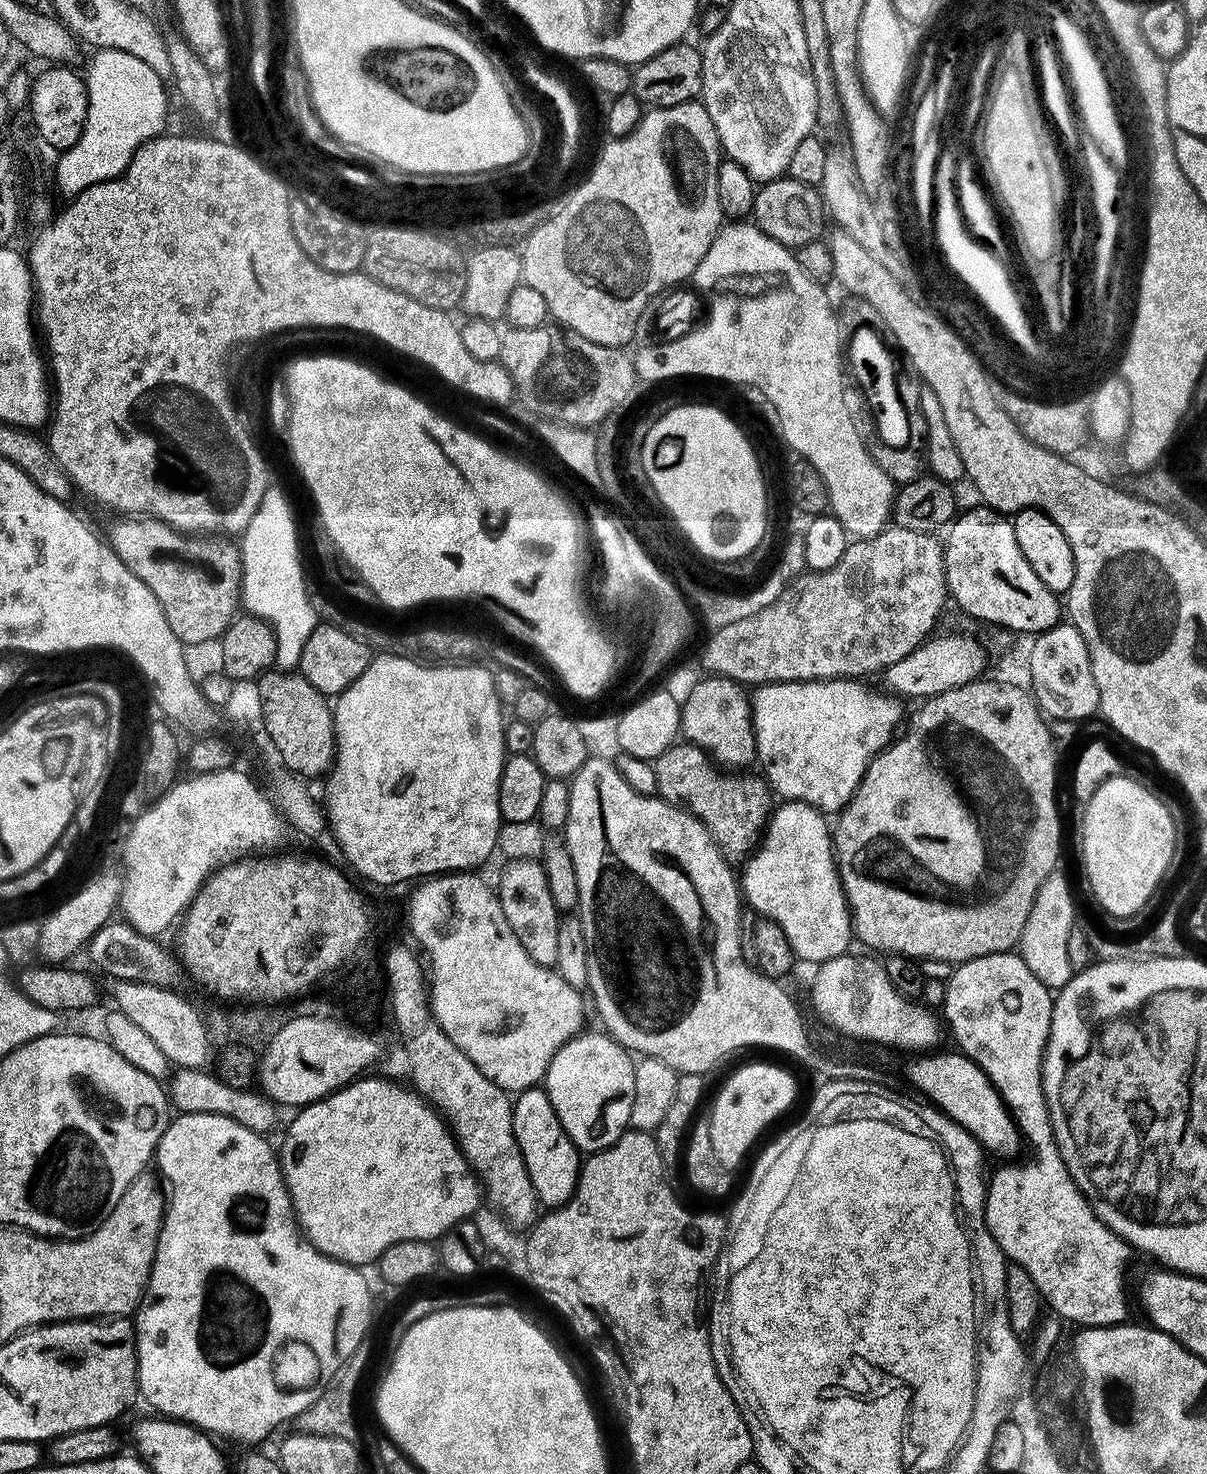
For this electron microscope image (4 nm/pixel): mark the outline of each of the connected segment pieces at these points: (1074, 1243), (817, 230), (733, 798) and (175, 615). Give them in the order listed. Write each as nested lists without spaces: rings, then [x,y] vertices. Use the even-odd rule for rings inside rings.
[[[1015,951],[986,954],[953,967],[952,976],[946,981],[942,1020],[947,1035],[949,1032],[956,1043],[953,1045],[988,1075],[1008,1107],[1019,1135],[1032,1147],[1032,1160],[1025,1164],[1001,1163],[1004,1165],[992,1177],[987,1177],[984,1221],[994,1242],[998,1242],[1011,1263],[1022,1266],[1022,1270],[1034,1278],[1041,1301],[1047,1307],[1049,1304],[1061,1321],[1069,1320],[1080,1328],[1105,1328],[1129,1319],[1124,1271],[1128,1268],[1130,1246],[1096,1217],[1090,1202],[1078,1190],[1074,1178],[1070,1178],[1052,1133],[1044,1087],[1040,1082],[1040,1063],[1050,1034],[1053,999],[1053,993],[1034,976]]]
[[[787,174],[778,180],[763,181],[757,187],[751,219],[760,222],[763,216],[764,221],[759,225],[762,234],[774,238],[774,242],[778,242],[783,248],[797,250],[825,235],[826,213],[821,189],[814,184],[798,182]]]
[[[677,742],[663,752],[653,763],[653,768],[655,770],[655,777],[658,778],[658,794],[661,799],[667,801],[668,804],[672,804],[676,807],[681,807],[690,813],[693,816],[698,817],[698,819],[707,826],[708,832],[711,834],[712,839],[717,845],[719,845],[721,852],[725,857],[732,862],[737,862],[736,860],[743,861],[745,858],[752,856],[753,852],[756,851],[758,845],[761,842],[762,837],[765,835],[766,829],[770,824],[770,817],[774,809],[774,796],[770,791],[767,783],[759,775],[756,776],[744,776],[748,774],[737,774],[734,772],[725,772],[722,771],[717,765],[713,762],[712,758],[708,754],[701,750],[696,744],[689,744],[687,742]]]
[[[150,516],[117,520],[106,533],[108,543],[125,566],[150,586],[180,643],[195,646],[208,640],[219,641],[242,604],[240,580],[244,567],[239,547],[223,535],[185,534]],[[152,548],[156,548],[156,556],[152,556]]]

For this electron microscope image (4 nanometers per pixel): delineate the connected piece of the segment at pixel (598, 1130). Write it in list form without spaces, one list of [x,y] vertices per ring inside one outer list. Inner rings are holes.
[[[603,1031],[581,1032],[555,1052],[544,1089],[567,1136],[581,1153],[608,1149],[627,1131],[634,1102],[636,1062],[627,1049]]]

